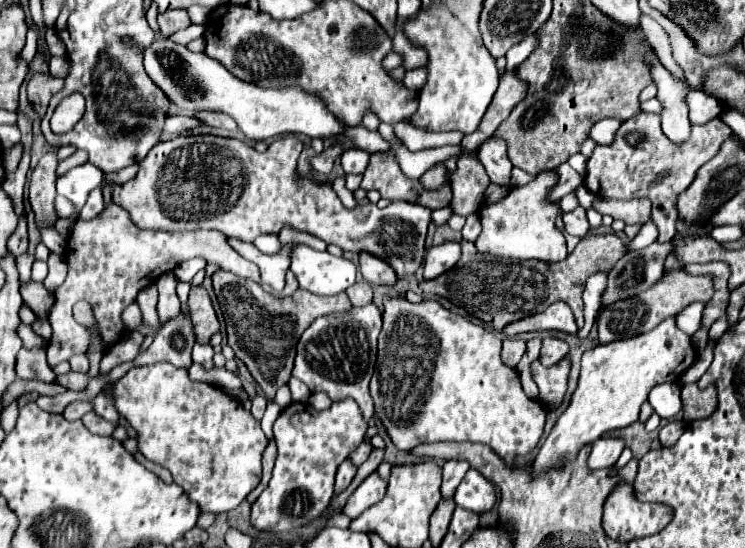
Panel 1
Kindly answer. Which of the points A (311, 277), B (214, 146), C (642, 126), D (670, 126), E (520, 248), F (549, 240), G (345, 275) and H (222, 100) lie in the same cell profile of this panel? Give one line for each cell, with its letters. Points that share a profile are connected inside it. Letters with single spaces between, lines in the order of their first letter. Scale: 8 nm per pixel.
A G
B
C
D
E F
H

